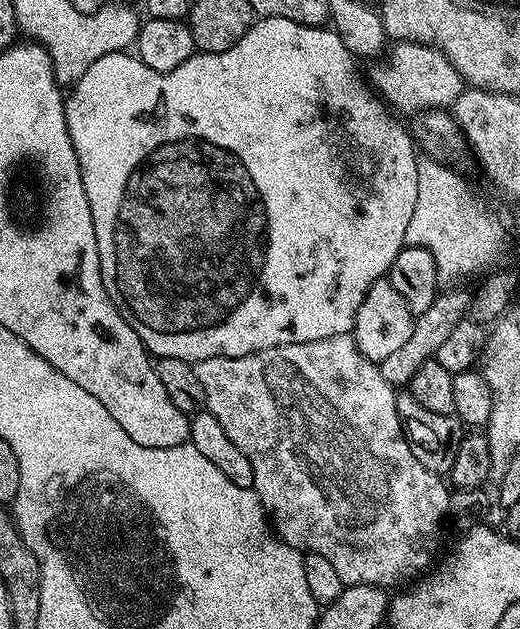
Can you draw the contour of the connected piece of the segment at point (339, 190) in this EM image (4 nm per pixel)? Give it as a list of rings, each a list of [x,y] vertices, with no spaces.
[[[271,17],[271,18],[270,18],[270,19],[263,19],[263,18],[258,18],[258,19],[257,19],[257,20],[256,20],[256,22],[254,22],[254,24],[253,24],[253,26],[252,26],[252,27],[250,27],[250,28],[249,28],[249,31],[248,31],[248,32],[247,32],[247,33],[243,33],[243,37],[239,37],[239,41],[235,41],[235,45],[231,45],[231,49],[227,49],[227,50],[226,50],[226,51],[220,51],[220,52],[219,52],[219,53],[211,53],[211,52],[210,52],[210,51],[207,51],[207,52],[204,52],[204,53],[195,53],[195,54],[193,54],[193,56],[191,56],[191,57],[190,57],[190,58],[189,58],[189,59],[188,59],[188,60],[187,60],[187,61],[183,61],[183,65],[179,65],[179,69],[171,69],[171,70],[170,70],[170,71],[156,71],[156,70],[155,70],[155,69],[151,69],[151,68],[150,68],[150,67],[148,67],[148,66],[147,66],[147,65],[143,65],[143,61],[142,61],[142,60],[141,60],[141,59],[138,59],[138,58],[137,58],[137,56],[136,56],[136,54],[133,54],[133,53],[122,53],[122,52],[119,52],[119,51],[116,51],[116,52],[115,52],[115,53],[111,53],[111,54],[110,54],[110,55],[104,55],[104,56],[103,56],[103,57],[99,57],[99,61],[95,61],[95,65],[91,65],[91,69],[87,69],[87,73],[83,73],[83,77],[79,77],[79,81],[78,81],[78,82],[77,82],[77,83],[74,83],[74,84],[72,84],[72,87],[71,87],[71,90],[70,90],[70,91],[73,91],[73,92],[71,92],[71,93],[70,93],[70,95],[69,95],[69,92],[68,92],[68,95],[67,95],[67,98],[66,98],[66,99],[65,99],[65,120],[66,120],[66,121],[67,121],[67,133],[68,133],[68,134],[69,134],[69,136],[70,136],[70,137],[71,137],[71,145],[75,145],[75,157],[77,157],[77,158],[78,158],[78,159],[79,159],[79,165],[80,165],[80,166],[81,166],[81,176],[82,176],[82,177],[83,177],[83,189],[85,189],[85,190],[86,190],[86,191],[87,191],[87,201],[88,201],[88,202],[89,202],[89,204],[90,204],[90,205],[91,205],[91,217],[92,217],[92,218],[93,218],[93,224],[94,224],[94,225],[95,225],[95,241],[96,241],[96,242],[97,242],[97,244],[98,244],[98,245],[99,245],[99,265],[100,265],[100,266],[101,266],[101,276],[102,276],[102,277],[103,277],[103,285],[104,285],[104,286],[105,286],[105,288],[106,288],[106,289],[107,289],[107,293],[108,293],[108,294],[109,294],[109,296],[110,296],[110,297],[111,297],[111,301],[112,301],[112,302],[113,302],[113,304],[114,304],[114,305],[116,305],[116,307],[117,307],[117,308],[118,308],[118,309],[119,309],[119,313],[120,313],[120,314],[121,314],[121,316],[123,316],[123,317],[124,317],[124,319],[125,319],[125,320],[127,320],[127,322],[128,322],[128,323],[129,323],[129,324],[130,324],[130,325],[131,325],[131,329],[135,329],[135,333],[136,333],[136,334],[137,334],[137,336],[138,336],[138,337],[139,337],[139,338],[141,338],[141,340],[142,340],[142,341],[143,341],[143,345],[144,345],[144,346],[145,346],[145,350],[146,350],[146,351],[148,351],[148,352],[149,352],[149,354],[150,354],[150,356],[153,356],[153,357],[156,357],[156,358],[157,358],[157,359],[161,359],[161,358],[181,358],[181,359],[182,359],[182,360],[183,360],[183,361],[185,361],[185,362],[187,362],[187,363],[190,363],[190,364],[192,364],[192,365],[195,365],[195,364],[197,364],[197,363],[198,363],[198,362],[199,362],[199,361],[203,361],[203,360],[204,360],[204,359],[210,359],[210,358],[211,358],[211,357],[231,357],[231,358],[232,358],[232,359],[234,359],[234,358],[235,358],[235,357],[243,357],[243,356],[244,356],[244,355],[250,355],[250,353],[251,353],[251,352],[252,352],[252,351],[262,351],[262,350],[263,350],[263,349],[271,349],[271,348],[272,348],[272,347],[278,347],[278,346],[279,346],[279,345],[291,345],[291,344],[292,344],[292,343],[306,343],[306,342],[307,342],[307,341],[319,341],[319,340],[320,340],[320,339],[326,339],[326,338],[327,338],[327,337],[335,337],[335,336],[336,336],[336,335],[347,335],[347,334],[350,334],[350,332],[352,332],[352,329],[353,329],[353,326],[354,326],[354,325],[355,325],[355,317],[356,317],[356,316],[357,316],[357,314],[358,314],[358,313],[359,313],[359,305],[363,305],[363,297],[367,297],[367,289],[371,289],[371,285],[375,285],[375,281],[376,281],[376,280],[377,280],[377,279],[383,279],[383,278],[386,278],[386,276],[388,276],[388,274],[389,274],[389,270],[390,270],[390,269],[391,269],[391,261],[395,261],[395,257],[399,257],[399,253],[400,253],[400,252],[401,252],[401,249],[402,249],[402,247],[404,247],[404,246],[406,246],[406,241],[405,241],[405,234],[406,234],[406,233],[407,233],[407,225],[408,225],[408,221],[409,221],[409,220],[411,220],[411,213],[413,213],[413,212],[414,212],[414,208],[415,208],[415,197],[417,197],[417,196],[418,196],[418,184],[419,184],[419,169],[418,169],[418,168],[417,168],[417,164],[418,164],[418,162],[419,162],[419,151],[418,151],[418,148],[417,148],[417,147],[416,147],[416,146],[415,146],[415,140],[414,140],[414,138],[413,138],[413,136],[412,136],[412,134],[411,134],[411,131],[410,131],[410,128],[409,128],[409,127],[408,127],[408,126],[406,126],[406,124],[405,124],[405,127],[404,127],[404,125],[403,125],[403,124],[401,124],[401,123],[400,123],[400,121],[399,121],[399,120],[397,120],[397,119],[396,119],[396,117],[397,117],[397,118],[398,118],[398,116],[397,116],[397,115],[396,115],[396,114],[394,114],[394,112],[393,112],[393,111],[392,111],[392,110],[390,110],[390,108],[389,108],[389,107],[388,107],[388,106],[386,106],[386,104],[385,104],[385,103],[384,103],[384,102],[382,102],[382,100],[381,100],[381,99],[380,99],[380,98],[379,98],[379,95],[378,95],[378,92],[377,92],[377,91],[376,91],[376,90],[373,90],[373,89],[371,89],[371,87],[370,87],[370,84],[369,84],[369,83],[368,83],[368,82],[367,82],[367,79],[366,79],[366,76],[365,76],[365,75],[364,75],[364,74],[362,74],[362,72],[361,72],[361,75],[362,75],[362,76],[361,76],[361,75],[360,75],[360,73],[359,73],[359,72],[357,72],[357,63],[358,63],[358,60],[357,60],[357,59],[356,59],[356,58],[355,58],[355,56],[354,56],[354,55],[352,55],[352,54],[351,54],[351,52],[349,52],[349,50],[348,50],[348,49],[347,49],[347,45],[343,45],[343,41],[342,41],[342,40],[341,40],[341,39],[340,39],[340,38],[339,38],[339,36],[337,36],[337,32],[336,32],[336,31],[334,31],[334,30],[332,30],[332,29],[330,29],[330,28],[329,28],[329,27],[328,27],[328,26],[323,26],[323,27],[308,27],[308,26],[307,26],[307,25],[303,25],[303,24],[302,24],[302,23],[296,23],[296,22],[295,22],[295,21],[291,21],[291,20],[290,20],[290,19],[288,19],[288,18],[287,18],[287,17]]]

